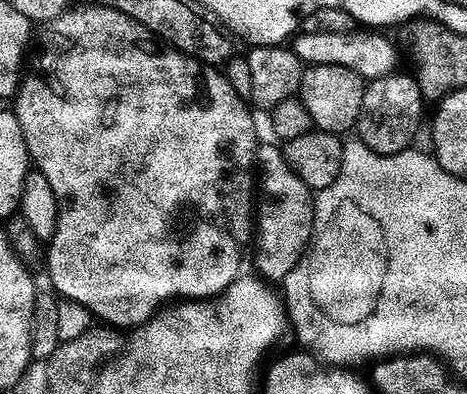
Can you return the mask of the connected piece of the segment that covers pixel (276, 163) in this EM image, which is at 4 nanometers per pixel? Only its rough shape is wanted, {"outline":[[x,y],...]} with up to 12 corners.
{"outline":[[258,144],[261,269],[294,269],[313,240],[314,194],[282,146]]}

